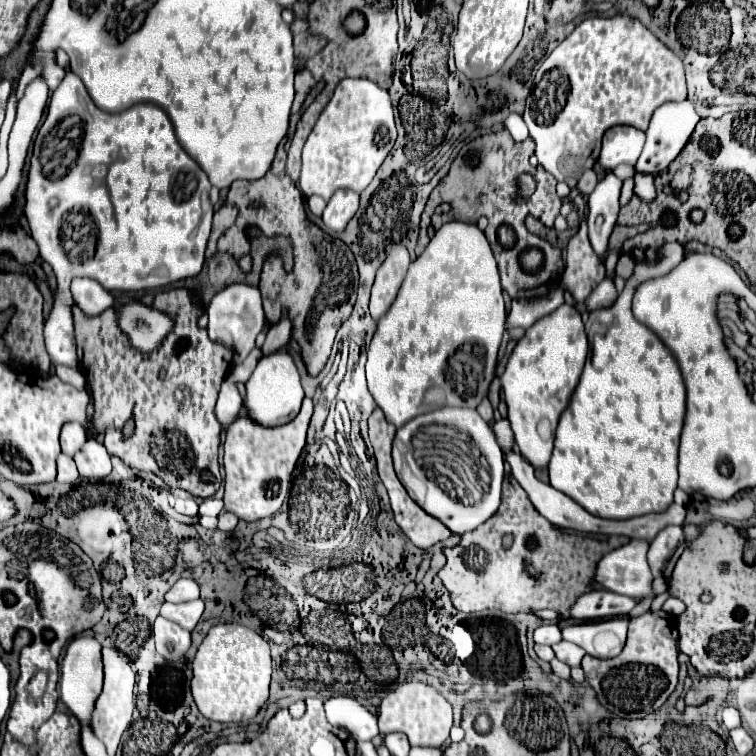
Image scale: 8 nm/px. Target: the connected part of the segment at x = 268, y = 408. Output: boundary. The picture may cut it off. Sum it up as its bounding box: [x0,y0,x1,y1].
[246,351,304,427]

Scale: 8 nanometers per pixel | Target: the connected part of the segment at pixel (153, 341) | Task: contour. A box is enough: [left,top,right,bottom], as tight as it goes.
[120,303,172,353]

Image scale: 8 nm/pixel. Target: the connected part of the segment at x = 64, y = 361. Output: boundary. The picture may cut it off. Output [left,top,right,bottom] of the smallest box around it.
[26,67,212,367]

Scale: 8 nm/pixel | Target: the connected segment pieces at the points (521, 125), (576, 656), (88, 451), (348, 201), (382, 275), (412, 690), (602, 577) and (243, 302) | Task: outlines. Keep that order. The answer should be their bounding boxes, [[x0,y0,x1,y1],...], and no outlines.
[[506,113,528,143],[552,641,586,667],[74,439,112,479],[322,189,358,231],[370,243,410,319],[378,681,452,747],[594,539,654,601],[207,283,264,363]]

